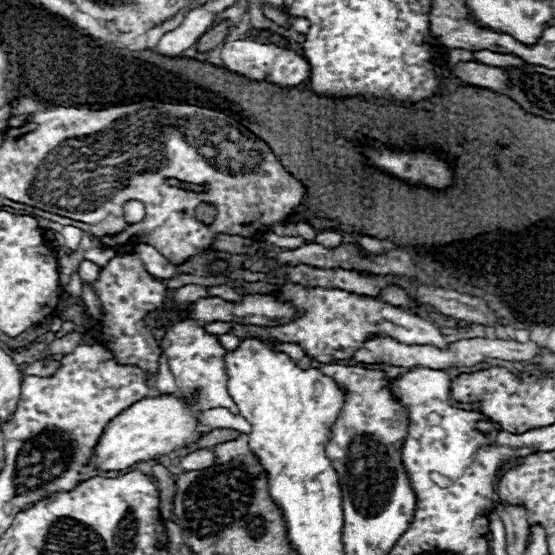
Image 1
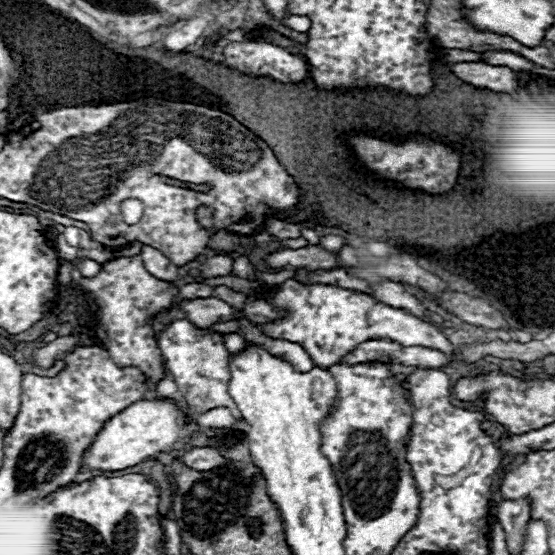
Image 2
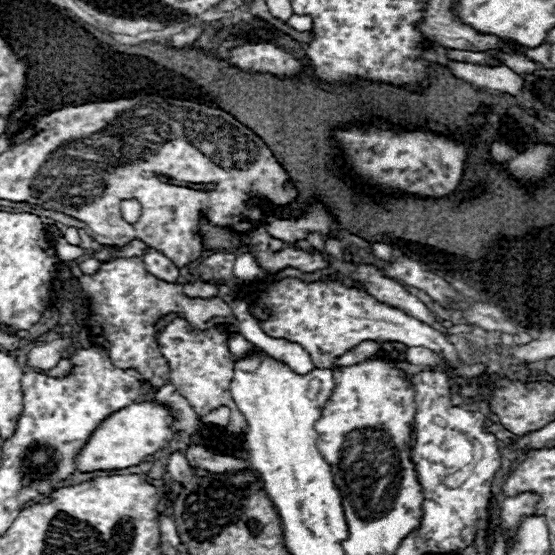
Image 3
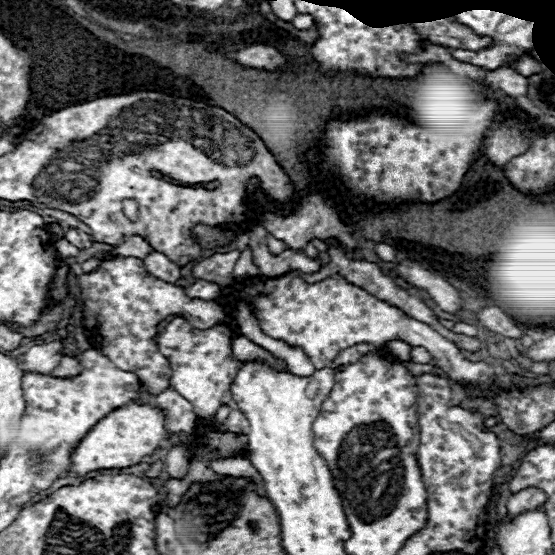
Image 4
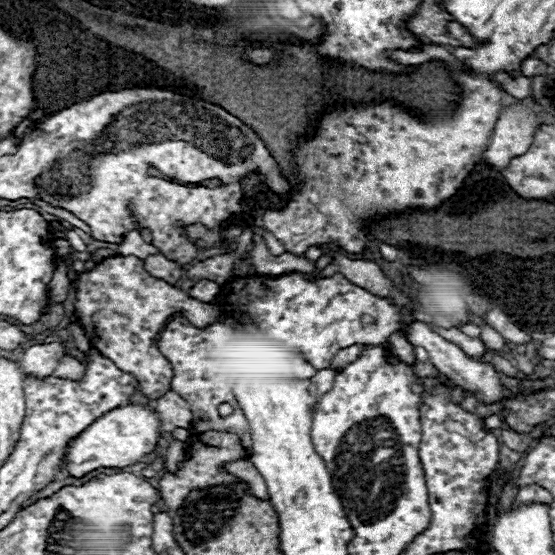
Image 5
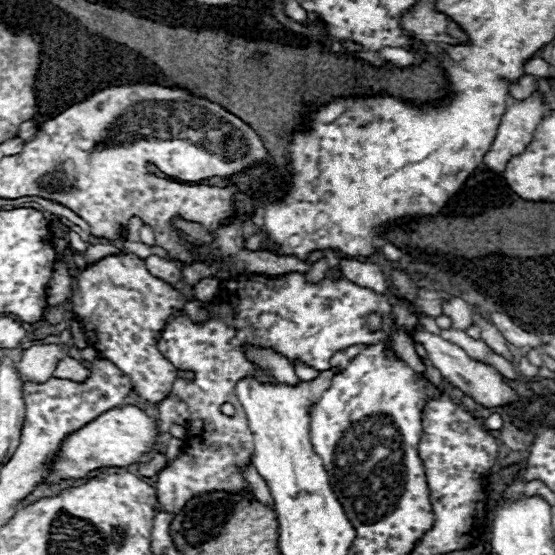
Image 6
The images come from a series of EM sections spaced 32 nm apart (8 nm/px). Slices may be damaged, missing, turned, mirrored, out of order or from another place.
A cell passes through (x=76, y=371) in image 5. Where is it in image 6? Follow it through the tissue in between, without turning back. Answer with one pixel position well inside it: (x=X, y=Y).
(x=69, y=369)

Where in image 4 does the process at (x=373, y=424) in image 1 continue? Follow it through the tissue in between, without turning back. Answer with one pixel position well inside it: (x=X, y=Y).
(x=368, y=431)

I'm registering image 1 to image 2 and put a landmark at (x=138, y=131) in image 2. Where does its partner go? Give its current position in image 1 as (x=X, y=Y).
(x=138, y=131)

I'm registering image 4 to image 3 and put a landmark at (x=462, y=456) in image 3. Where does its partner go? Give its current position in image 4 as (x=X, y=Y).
(x=462, y=456)

